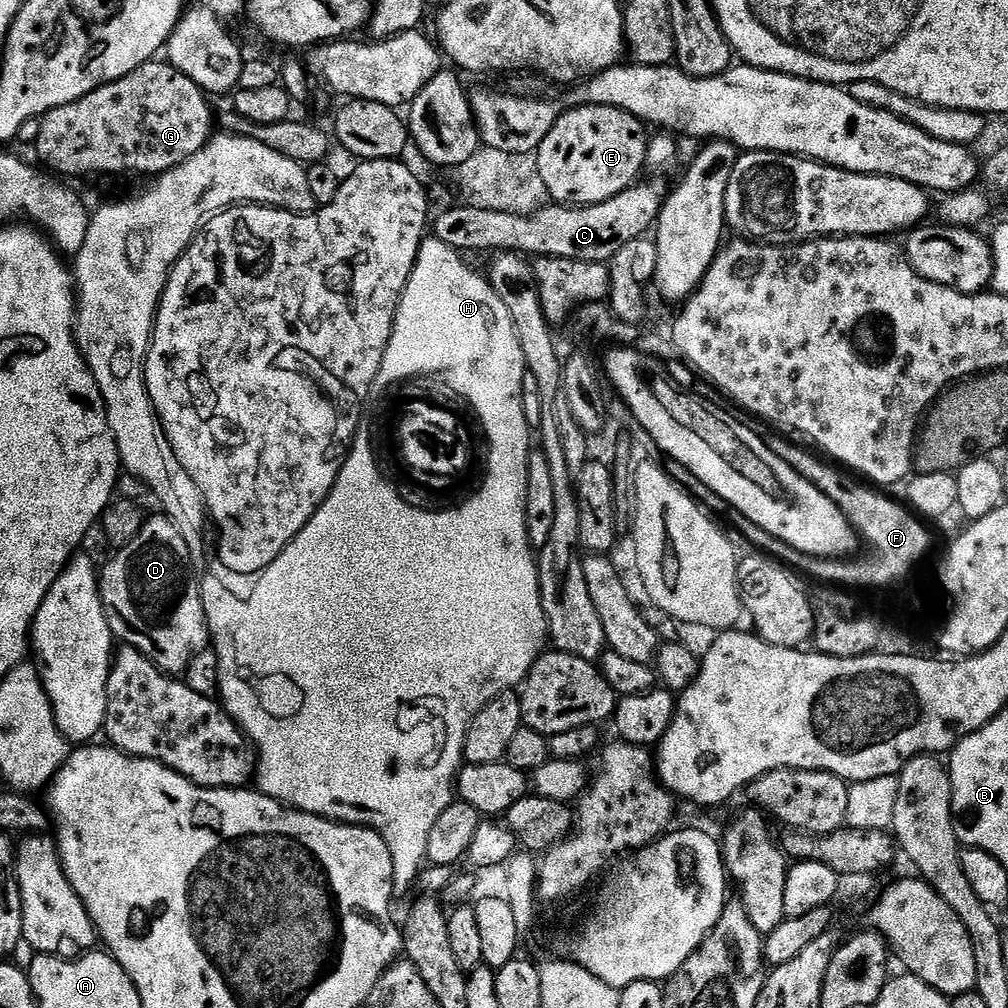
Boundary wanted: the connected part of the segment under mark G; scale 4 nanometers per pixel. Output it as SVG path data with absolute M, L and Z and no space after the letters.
M149 62L138 66L138 70L114 82L103 84L98 90L78 98L78 102L58 106L57 109L52 109L41 116L38 138L34 145L34 151L40 155L39 163L61 177L152 176L151 178L156 178L186 162L194 154L198 154L198 150L207 146L214 135L212 129L214 112L212 116L212 108L208 105L210 97L172 64L156 63Z

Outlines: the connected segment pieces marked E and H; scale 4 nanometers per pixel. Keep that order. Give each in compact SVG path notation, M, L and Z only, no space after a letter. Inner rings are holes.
M586 106L561 111L558 122L546 134L534 155L538 162L538 174L542 174L542 182L546 182L549 197L557 204L579 206L597 204L614 198L620 192L637 183L639 174L648 164L649 133L643 120L634 118L617 108L610 106Z
M425 238L420 241L418 258L415 266L412 267L412 273L408 279L408 284L404 288L404 295L400 297L400 308L396 311L396 327L392 330L392 337L388 343L388 349L384 352L383 364L380 367L380 373L376 375L376 384L379 385L375 393L376 401L372 404L372 413L367 413L363 421L362 430L357 431L356 439L353 440L351 449L345 459L342 470L336 479L336 485L332 492L324 500L324 505L317 508L312 515L312 523L305 528L303 533L296 537L295 541L288 546L288 550L278 554L278 558L269 568L264 569L263 573L255 577L256 592L249 594L245 600L239 600L230 589L224 588L220 580L204 580L200 597L204 603L204 619L210 633L211 647L216 649L218 654L218 682L220 690L218 693L219 703L225 712L231 716L234 723L240 725L241 732L250 741L255 755L258 757L256 770L254 773L255 783L258 785L258 791L263 796L269 796L272 800L279 800L281 804L298 808L302 812L309 812L315 816L322 816L326 820L335 820L341 824L350 824L361 828L373 828L375 832L384 839L386 846L390 850L390 858L394 862L394 878L392 879L395 891L408 892L413 891L414 885L425 867L428 855L426 854L426 842L430 839L430 830L434 827L434 822L438 822L442 810L446 810L454 802L454 789L456 787L456 777L460 775L460 769L464 764L464 743L468 728L472 724L472 719L479 714L485 706L494 698L498 698L503 692L516 690L521 687L528 676L528 672L534 667L535 662L545 651L549 643L548 619L544 613L544 607L540 601L542 595L542 585L540 582L540 570L538 567L538 556L534 551L532 543L528 540L528 531L526 530L526 478L528 477L528 453L534 448L534 432L529 428L526 422L526 413L523 410L523 376L526 371L524 363L524 351L519 342L519 334L516 333L515 326L512 324L511 314L507 312L502 298L495 292L489 281L479 276L470 265L467 264L465 257L457 252L455 248L446 246L446 242L435 238ZM392 484L412 484L408 492L416 496L416 504L420 508L415 508L412 504L407 504L398 493L392 489Z

